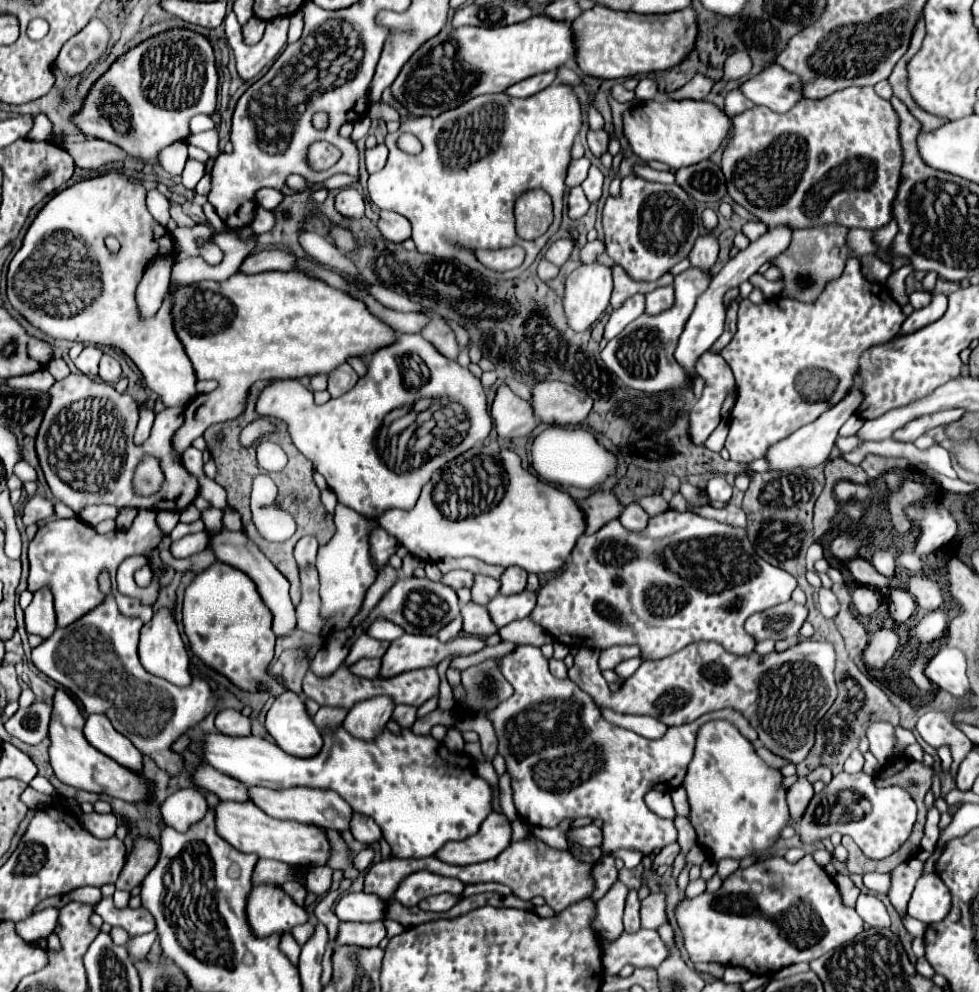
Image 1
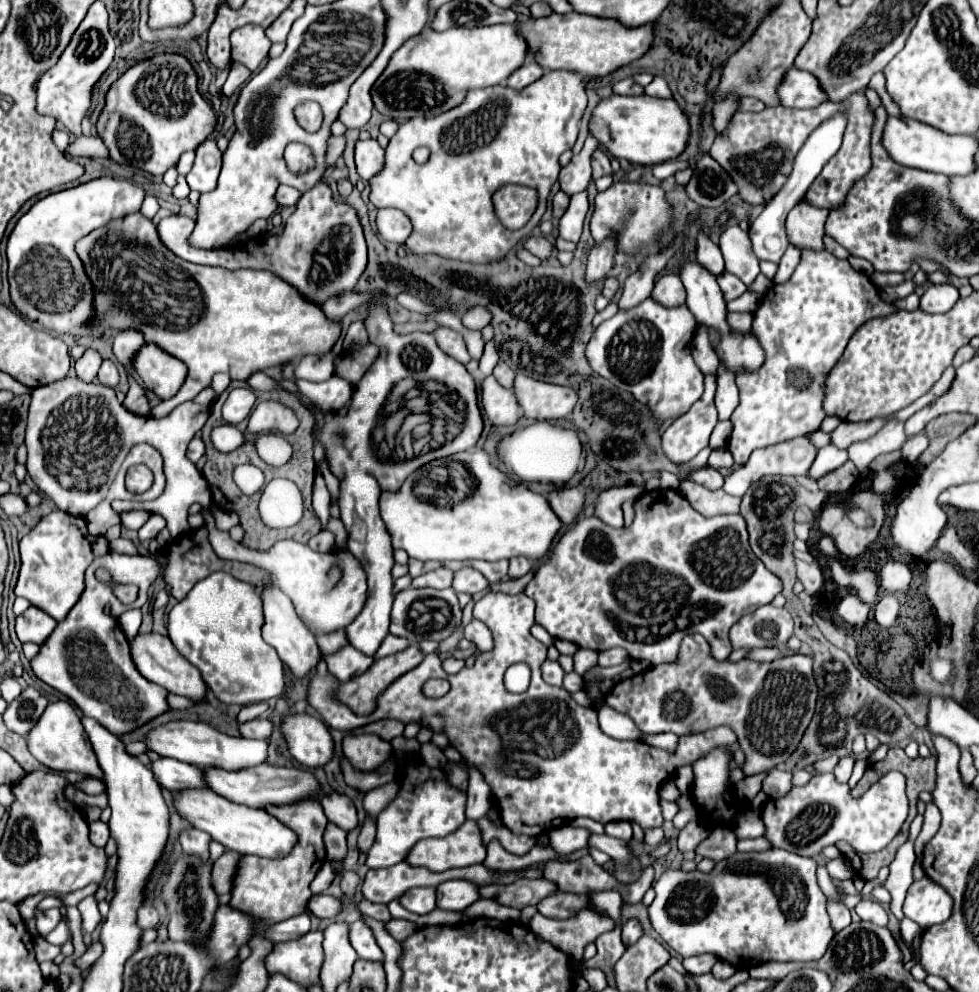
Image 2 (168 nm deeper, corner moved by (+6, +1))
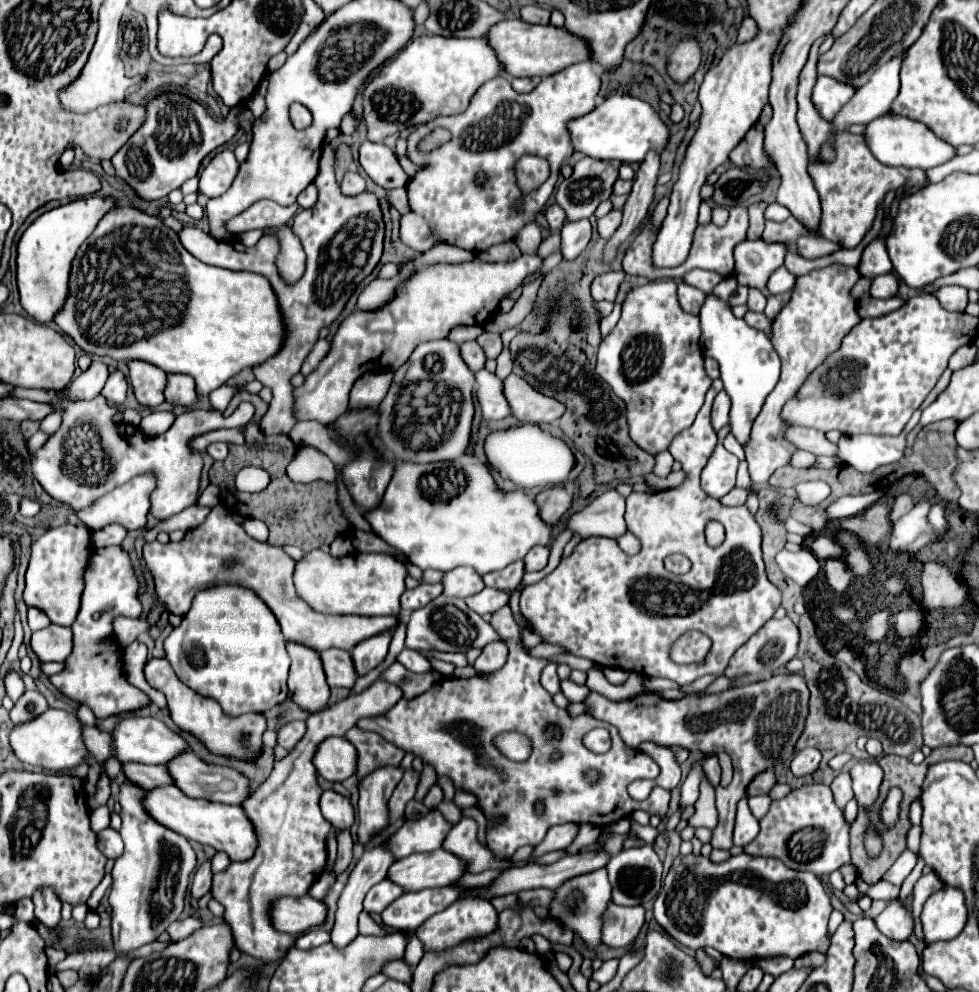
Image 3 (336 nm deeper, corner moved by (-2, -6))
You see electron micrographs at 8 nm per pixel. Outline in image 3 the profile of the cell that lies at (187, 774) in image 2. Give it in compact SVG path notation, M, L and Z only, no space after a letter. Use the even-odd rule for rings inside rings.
M127 762L127 764L121 764L121 772L127 782L131 782L143 790L163 786L163 784L173 784L173 780L169 778L167 768L163 764L149 766L149 764L139 764L139 762Z

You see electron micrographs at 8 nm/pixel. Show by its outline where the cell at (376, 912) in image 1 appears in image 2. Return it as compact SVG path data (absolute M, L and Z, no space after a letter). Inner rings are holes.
M313 895L311 901L307 903L307 909L313 915L317 915L319 919L333 919L341 913L343 903L341 903L341 899L331 897L331 895Z

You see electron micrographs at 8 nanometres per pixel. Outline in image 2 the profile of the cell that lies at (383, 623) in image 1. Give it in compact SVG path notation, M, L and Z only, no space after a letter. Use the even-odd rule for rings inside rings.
M353 471L345 475L341 481L341 499L339 499L339 509L341 509L341 521L347 529L347 551L359 559L363 565L363 571L367 573L367 605L355 617L351 625L347 625L347 639L355 649L359 649L365 655L373 655L375 649L381 645L383 637L389 635L389 613L391 613L391 603L393 603L393 575L391 567L395 565L393 561L393 547L391 547L391 535L385 529L385 523L379 515L379 485L375 477Z

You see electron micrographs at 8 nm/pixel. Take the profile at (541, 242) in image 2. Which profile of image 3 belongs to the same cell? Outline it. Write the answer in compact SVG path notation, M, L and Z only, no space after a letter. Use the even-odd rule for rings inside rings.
M531 222L531 224L523 226L523 230L519 230L519 236L515 236L515 244L521 248L521 252L535 254L541 238L543 238L541 228L535 222Z

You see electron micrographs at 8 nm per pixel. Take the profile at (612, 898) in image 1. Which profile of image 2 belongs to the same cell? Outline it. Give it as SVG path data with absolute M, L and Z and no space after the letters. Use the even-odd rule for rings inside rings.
M561 891L543 899L537 905L539 913L545 915L545 917L551 917L551 919L569 919L569 917L573 917L575 913L579 913L587 907L589 907L589 899L585 895L561 893Z

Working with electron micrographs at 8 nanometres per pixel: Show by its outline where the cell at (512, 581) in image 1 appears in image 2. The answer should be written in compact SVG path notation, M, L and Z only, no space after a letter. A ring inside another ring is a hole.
M513 557L509 561L509 577L511 579L517 579L517 577L523 577L525 573L531 571L531 561L525 559L525 557Z

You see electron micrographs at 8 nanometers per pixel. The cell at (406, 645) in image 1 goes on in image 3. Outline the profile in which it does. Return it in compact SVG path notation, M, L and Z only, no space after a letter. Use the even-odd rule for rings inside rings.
M375 680L361 694L347 696L323 712L311 714L307 718L307 734L303 740L295 746L295 750L289 752L287 758L275 762L271 776L241 806L243 812L247 812L255 834L261 836L255 856L247 862L233 862L225 872L215 874L211 886L213 898L225 908L223 918L231 926L235 946L241 952L263 962L283 958L293 942L293 936L277 932L271 926L271 902L279 896L307 894L309 886L323 872L321 868L325 868L325 838L331 830L331 824L327 824L319 810L319 798L323 790L317 784L317 768L313 766L313 756L319 744L331 736L343 736L361 718L385 714L401 698L403 692L399 686L385 680Z

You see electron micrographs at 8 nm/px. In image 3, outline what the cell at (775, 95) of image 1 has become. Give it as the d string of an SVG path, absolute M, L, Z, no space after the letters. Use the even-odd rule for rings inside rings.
M817 76L817 84L813 90L813 104L817 112L831 122L837 116L837 112L841 112L841 108L851 100L853 94L855 88L851 88L849 84L843 84L829 76Z

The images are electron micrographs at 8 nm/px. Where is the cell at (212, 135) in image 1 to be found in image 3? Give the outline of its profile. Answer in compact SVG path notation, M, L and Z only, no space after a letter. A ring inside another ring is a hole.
M224 149L217 156L213 156L213 160L201 172L201 176L199 176L199 192L209 196L209 198L221 196L223 192L227 192L227 188L235 180L237 170L239 170L239 162L237 162L233 150Z

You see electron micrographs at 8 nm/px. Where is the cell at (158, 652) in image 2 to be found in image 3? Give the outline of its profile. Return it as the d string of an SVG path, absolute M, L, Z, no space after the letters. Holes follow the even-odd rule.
M151 658L145 666L145 676L153 688L165 694L173 724L181 732L195 736L211 754L229 756L229 758L245 760L245 762L255 762L261 756L263 732L267 730L267 722L263 714L249 712L249 714L243 714L243 718L229 718L227 714L223 714L223 710L219 708L215 700L207 700L199 696L197 692L193 692L191 688L187 688L185 684L181 684L165 658Z

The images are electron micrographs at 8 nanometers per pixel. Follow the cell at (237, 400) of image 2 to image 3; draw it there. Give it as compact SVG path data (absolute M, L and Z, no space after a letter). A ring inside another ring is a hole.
M97 396L93 400L83 400L83 402L69 402L65 400L63 404L53 404L55 410L63 410L63 424L61 428L31 456L33 462L33 476L35 480L43 486L43 490L59 500L69 504L75 512L79 506L91 504L93 500L101 498L103 494L115 490L117 486L125 484L133 476L139 476L143 472L153 472L159 478L181 478L181 486L171 486L171 488L161 488L161 512L157 510L157 518L165 520L175 512L185 510L187 506L197 502L199 494L199 478L201 478L201 468L203 460L199 454L191 454L189 440L193 436L205 434L209 430L217 428L235 428L241 424L247 424L255 408L251 402L241 402L237 410L231 416L223 416L217 410L187 410L181 416L175 418L173 426L155 438L147 438L137 430L137 448L133 448L121 434L119 434L119 424L113 424L113 414L117 408L109 404L103 396ZM85 476L89 476L85 480ZM169 496L173 498L173 508L169 502ZM177 502L177 508L175 508Z

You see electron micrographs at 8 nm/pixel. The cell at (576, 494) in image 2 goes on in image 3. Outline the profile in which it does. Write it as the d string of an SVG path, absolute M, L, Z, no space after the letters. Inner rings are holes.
M553 486L535 496L535 504L539 508L539 518L547 524L557 524L559 518L569 510L571 506L571 494L563 486Z

